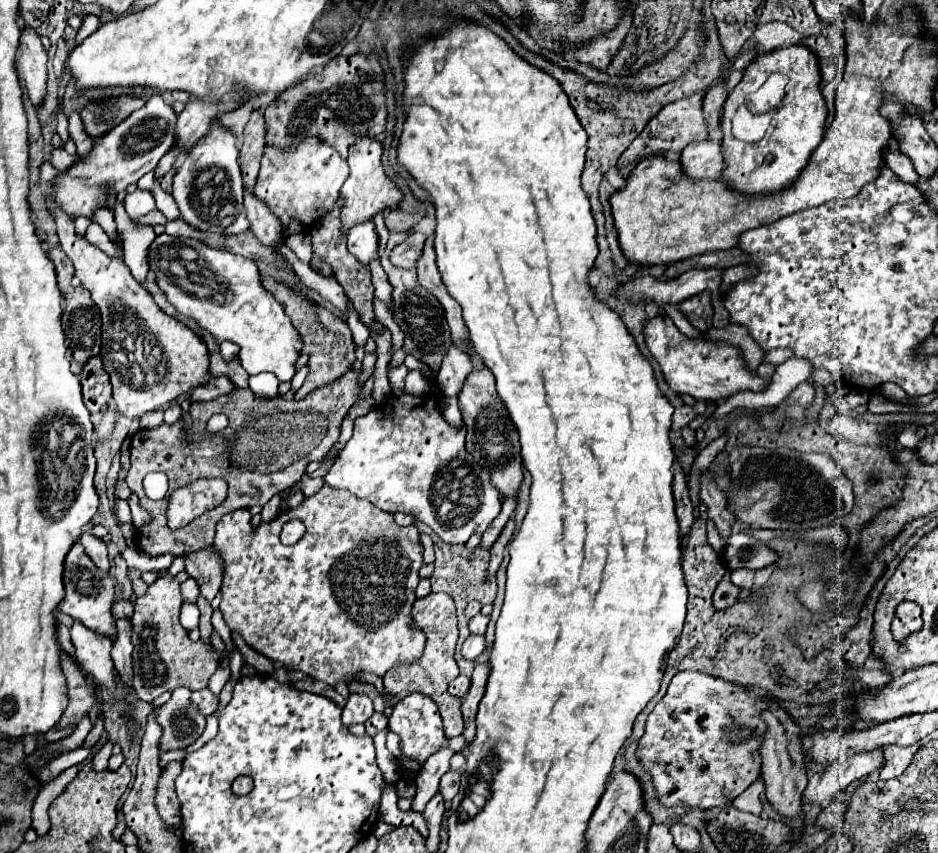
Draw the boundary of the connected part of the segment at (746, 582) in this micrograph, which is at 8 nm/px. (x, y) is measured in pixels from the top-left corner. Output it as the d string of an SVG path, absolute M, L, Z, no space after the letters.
M748 568L732 570L732 582L736 586L742 586L742 588L750 588L752 586L752 576L754 576L754 572L748 570Z

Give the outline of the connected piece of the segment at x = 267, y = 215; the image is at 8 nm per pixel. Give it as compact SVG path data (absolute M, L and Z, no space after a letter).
M244 192L244 206L246 206L246 214L250 220L250 230L254 232L254 236L268 246L274 256L276 262L280 262L284 268L290 266L290 262L286 260L286 256L280 252L280 244L284 242L282 238L282 224L280 220L264 206L262 200L258 200L252 192Z

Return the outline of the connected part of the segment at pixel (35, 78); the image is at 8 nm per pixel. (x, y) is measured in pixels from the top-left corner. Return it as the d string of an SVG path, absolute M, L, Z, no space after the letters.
M24 28L20 36L16 72L20 82L26 86L32 104L38 108L46 94L46 50L40 36L30 32L30 28Z

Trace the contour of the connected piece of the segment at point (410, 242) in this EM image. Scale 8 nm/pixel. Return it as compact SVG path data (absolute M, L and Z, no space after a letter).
M412 232L402 244L398 244L392 254L390 254L390 262L398 268L412 268L418 262L418 256L422 254L426 236L420 232Z

